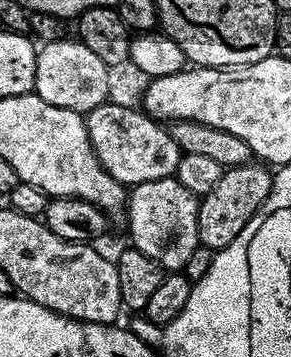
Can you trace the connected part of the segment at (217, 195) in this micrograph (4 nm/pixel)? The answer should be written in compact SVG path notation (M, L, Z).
M247 163L223 168L220 183L212 187L198 202L198 243L212 250L223 249L248 227L252 215L260 211L264 199L268 199L274 182L271 170L262 163Z

